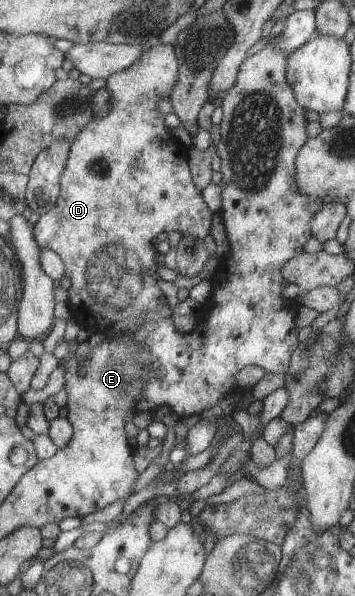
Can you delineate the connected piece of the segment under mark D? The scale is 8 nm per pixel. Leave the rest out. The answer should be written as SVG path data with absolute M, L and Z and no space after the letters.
M158 44L144 49L127 69L109 75L106 86L111 94L110 110L101 118L94 117L92 123L85 127L72 141L67 165L60 179L60 197L56 206L47 214L40 215L35 223L35 238L41 248L53 250L64 263L65 276L72 286L69 288L67 303L77 309L77 263L79 273L85 279L87 259L101 247L119 245L135 253L141 263L145 263L147 275L157 273L157 253L155 237L162 231L177 229L185 236L204 239L212 230L214 213L203 201L197 189L189 165L187 165L187 145L181 145L170 129L163 125L163 114L157 109L161 98L169 97L172 87L176 85L180 73L179 57L171 44Z

